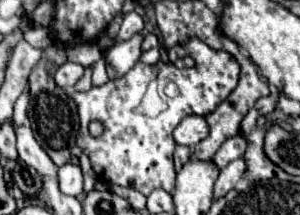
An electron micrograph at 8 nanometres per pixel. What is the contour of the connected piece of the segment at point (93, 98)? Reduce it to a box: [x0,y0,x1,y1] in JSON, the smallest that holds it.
[72,40,240,196]

